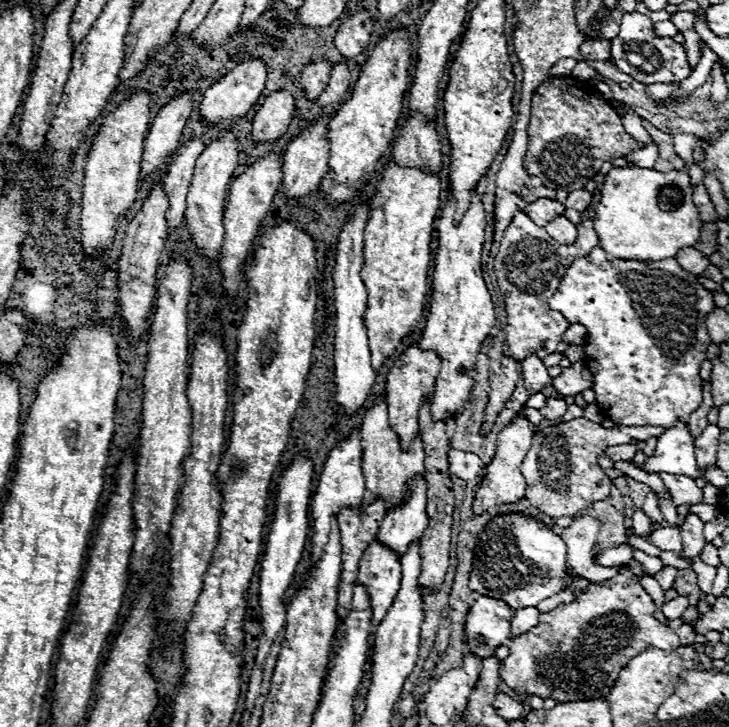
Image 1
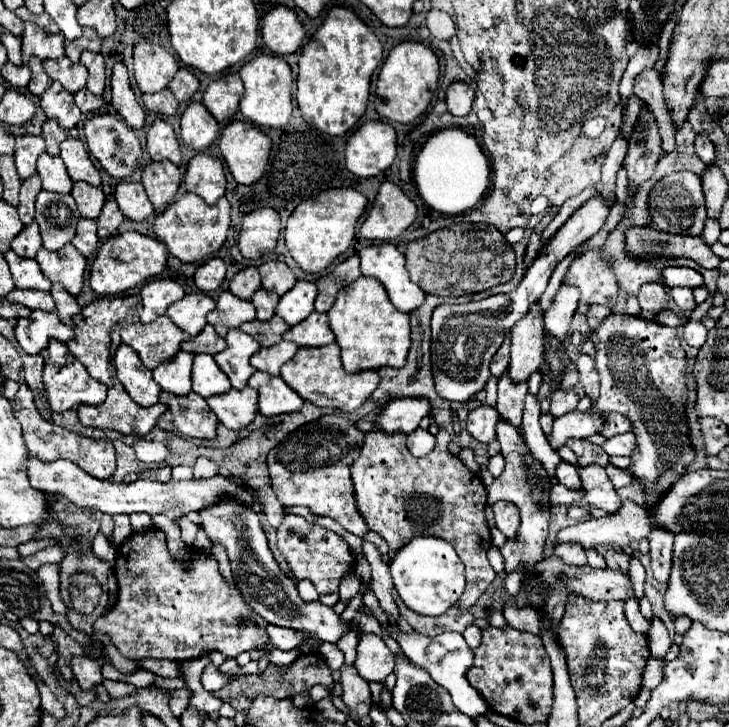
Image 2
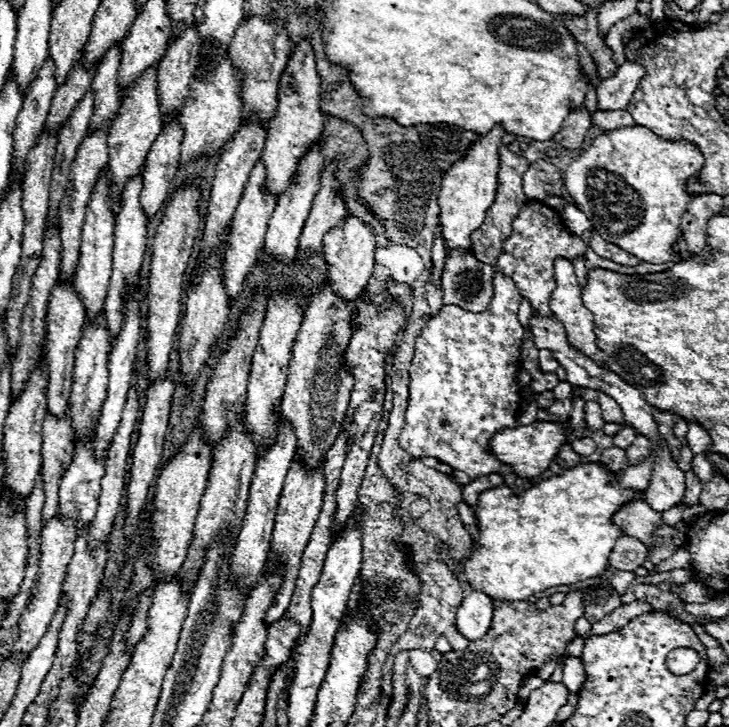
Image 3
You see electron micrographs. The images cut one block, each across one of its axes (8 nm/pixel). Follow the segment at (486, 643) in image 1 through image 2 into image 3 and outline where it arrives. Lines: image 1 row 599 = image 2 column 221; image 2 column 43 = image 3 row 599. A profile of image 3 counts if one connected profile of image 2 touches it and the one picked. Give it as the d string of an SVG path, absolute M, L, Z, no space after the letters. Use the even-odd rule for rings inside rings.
M468 592L456 612L454 626L470 642L482 638L492 624L494 602L484 592Z

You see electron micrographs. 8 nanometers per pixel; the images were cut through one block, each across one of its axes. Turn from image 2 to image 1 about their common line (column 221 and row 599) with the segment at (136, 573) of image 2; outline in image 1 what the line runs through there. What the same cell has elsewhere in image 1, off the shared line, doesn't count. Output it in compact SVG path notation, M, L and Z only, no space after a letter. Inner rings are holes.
M620 566L618 574L612 580L604 580L600 584L588 584L584 592L578 592L572 602L558 604L554 610L540 614L538 624L522 634L516 640L508 640L506 646L510 654L502 660L498 668L500 678L518 694L522 696L540 696L540 698L554 698L556 702L562 700L594 700L604 698L614 688L614 682L620 670L640 652L648 648L662 648L662 650L676 650L680 646L676 630L666 624L660 624L654 618L656 604L650 594L634 580L634 574Z

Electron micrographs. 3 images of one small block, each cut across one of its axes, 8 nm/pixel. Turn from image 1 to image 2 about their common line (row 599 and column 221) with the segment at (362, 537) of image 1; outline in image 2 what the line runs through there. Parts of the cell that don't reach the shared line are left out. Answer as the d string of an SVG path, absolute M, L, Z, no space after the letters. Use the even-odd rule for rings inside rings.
M206 324L204 330L196 338L184 342L184 346L182 346L184 352L192 352L192 354L212 354L212 356L218 354L218 352L222 352L224 348L226 348L226 340L220 338L210 324Z

